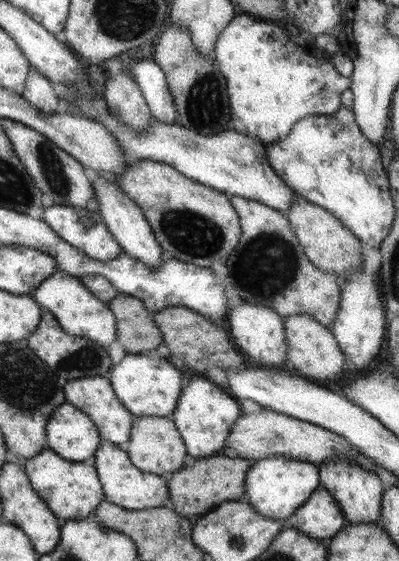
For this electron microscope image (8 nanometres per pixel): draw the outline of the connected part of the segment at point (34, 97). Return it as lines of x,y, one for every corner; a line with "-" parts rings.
33,73
33,76
29,76
26,90
22,95
33,107
43,111
45,115
56,113
61,109
56,85
43,74

